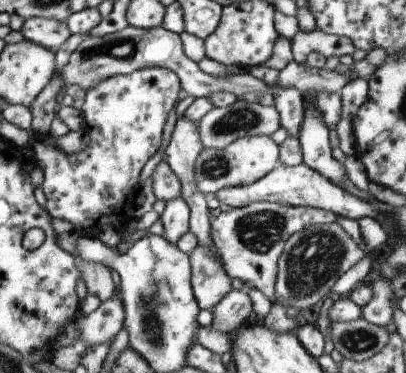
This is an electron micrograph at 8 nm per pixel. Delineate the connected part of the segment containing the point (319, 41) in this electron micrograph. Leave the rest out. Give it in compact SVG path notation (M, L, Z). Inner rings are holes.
M318 29L311 33L298 31L290 41L293 59L299 65L306 66L307 57L317 52L325 58L336 55L353 55L356 51L353 42L348 37L326 34Z

